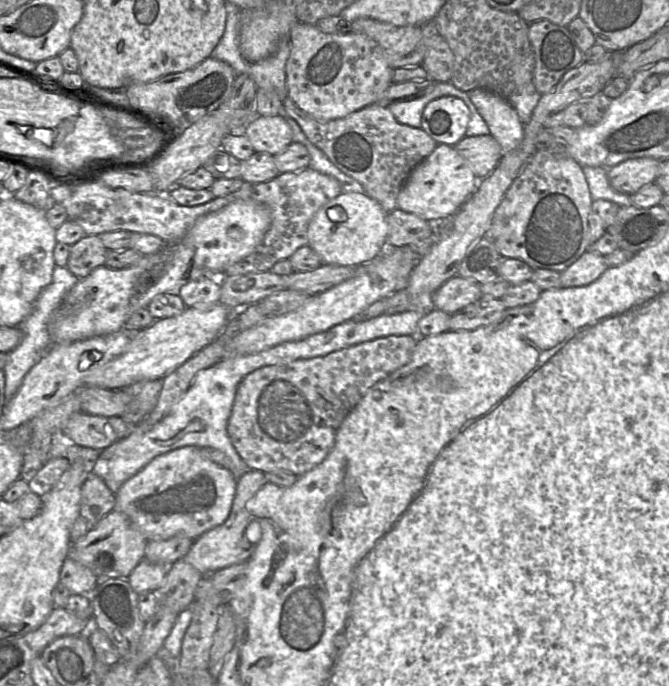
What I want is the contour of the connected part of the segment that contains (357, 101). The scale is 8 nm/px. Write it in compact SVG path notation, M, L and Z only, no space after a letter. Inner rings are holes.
M297 21L292 26L289 39L287 96L319 121L343 118L375 104L392 84L395 69L388 65L379 45L362 34L326 34L316 25Z

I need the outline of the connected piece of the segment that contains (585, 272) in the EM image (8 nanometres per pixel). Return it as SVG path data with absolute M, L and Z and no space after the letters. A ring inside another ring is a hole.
M585 252L561 274L561 287L586 286L597 280L607 269L605 257L593 252Z

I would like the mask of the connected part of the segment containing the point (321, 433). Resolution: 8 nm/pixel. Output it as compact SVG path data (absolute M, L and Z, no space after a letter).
M410 335L381 337L326 356L264 366L247 374L236 389L227 424L228 436L239 456L251 470L263 473L286 471L301 476L312 470L329 454L342 421L368 389L410 361L417 338Z

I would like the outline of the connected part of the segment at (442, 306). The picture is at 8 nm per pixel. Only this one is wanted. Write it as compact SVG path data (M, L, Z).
M454 276L446 281L431 298L431 309L452 315L483 296L480 284L474 279Z

